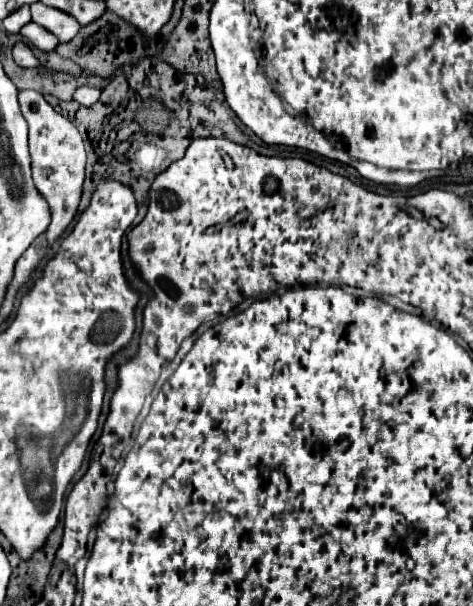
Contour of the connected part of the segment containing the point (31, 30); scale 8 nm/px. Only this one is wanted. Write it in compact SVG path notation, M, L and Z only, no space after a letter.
M29 22L27 26L23 26L23 30L21 30L21 36L25 36L31 44L35 44L37 48L41 48L41 50L53 50L55 46L57 46L57 38L55 38L55 34L51 34L47 28L43 28L43 26L39 26L39 24L35 24L35 22Z

